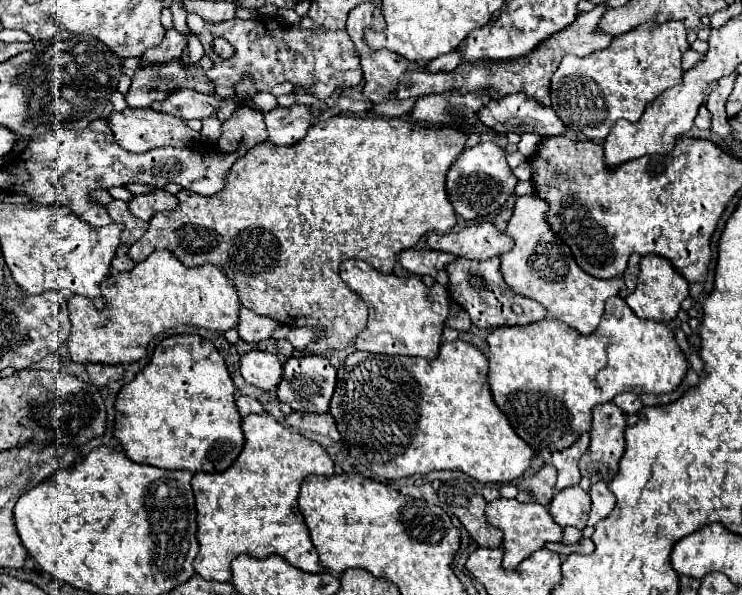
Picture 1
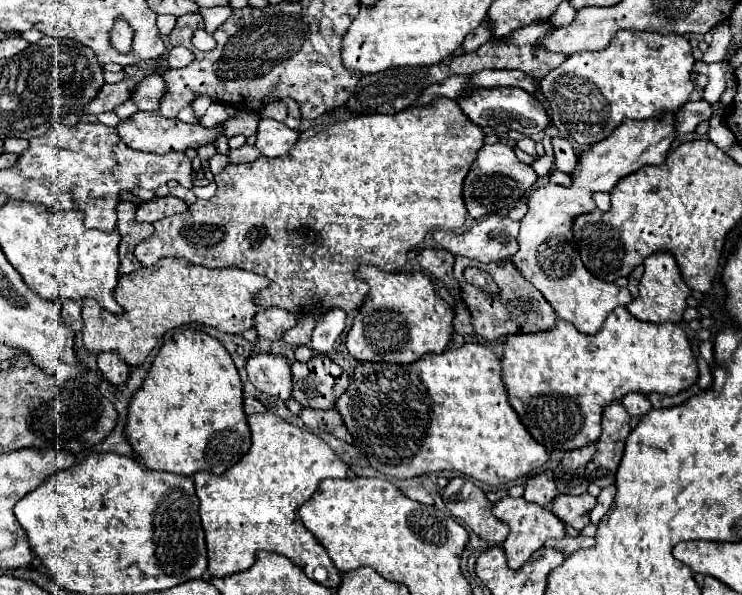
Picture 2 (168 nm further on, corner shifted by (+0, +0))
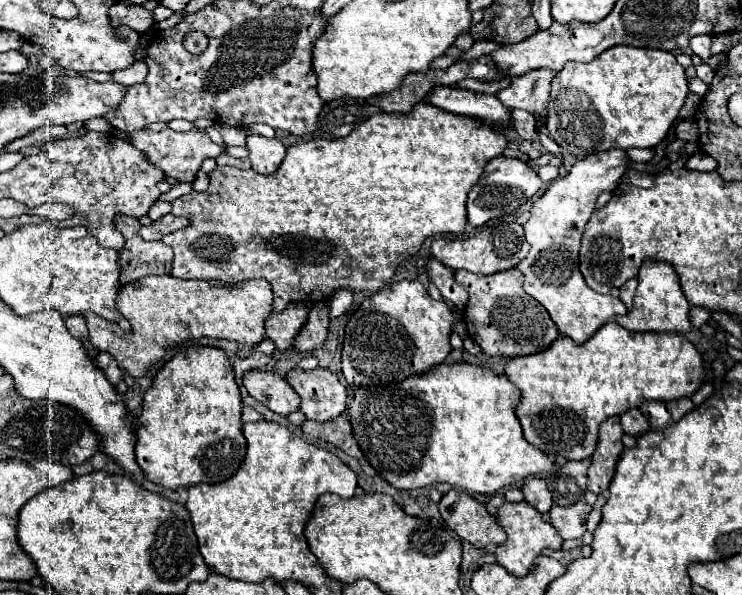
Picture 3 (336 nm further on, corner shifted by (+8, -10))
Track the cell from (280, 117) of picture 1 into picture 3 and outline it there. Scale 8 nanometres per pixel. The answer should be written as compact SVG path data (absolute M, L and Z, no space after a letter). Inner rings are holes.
M250 135L246 147L252 169L262 175L272 175L286 155L286 147L278 139L266 139L262 135Z

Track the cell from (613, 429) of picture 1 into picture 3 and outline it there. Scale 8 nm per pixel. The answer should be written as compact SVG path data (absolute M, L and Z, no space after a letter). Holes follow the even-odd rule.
M610 417L600 425L598 447L592 455L592 465L588 469L588 489L596 495L608 489L616 473L616 463L624 451L622 435L624 431L620 427L620 417Z

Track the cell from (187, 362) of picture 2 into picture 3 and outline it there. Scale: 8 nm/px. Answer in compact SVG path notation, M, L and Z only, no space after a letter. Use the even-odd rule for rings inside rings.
M188 347L186 353L174 355L156 375L152 387L144 395L142 413L136 421L136 461L146 479L166 487L190 487L198 483L220 483L234 475L246 455L246 439L242 435L242 399L234 381L234 369L226 353L218 347Z

